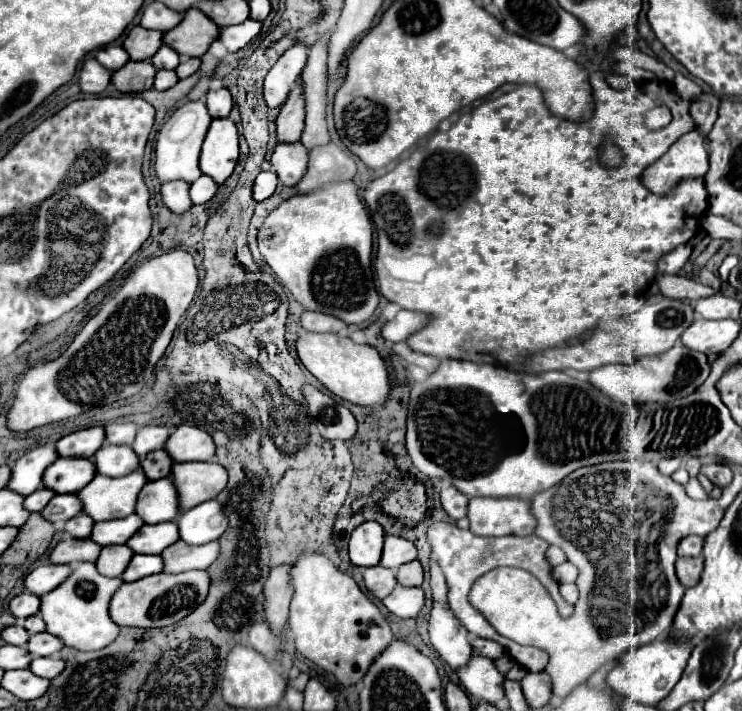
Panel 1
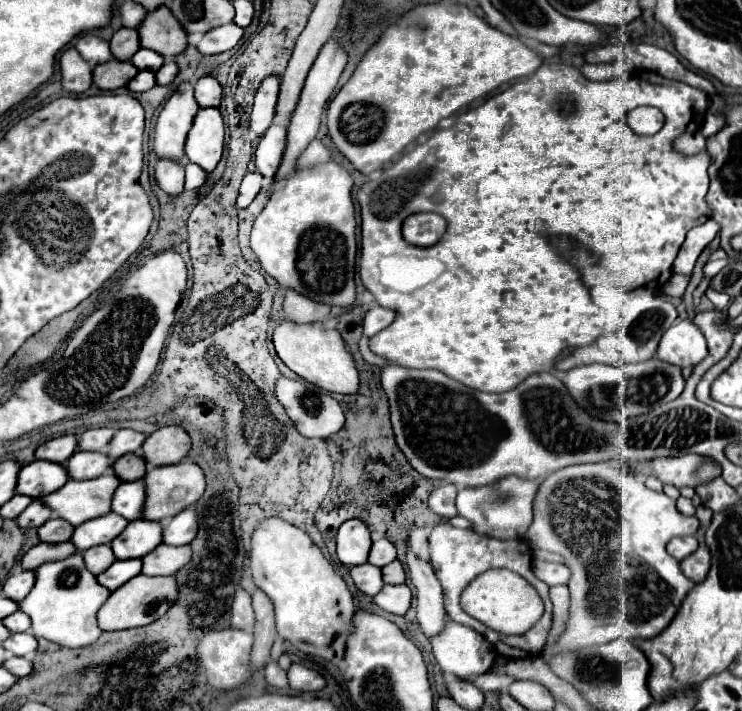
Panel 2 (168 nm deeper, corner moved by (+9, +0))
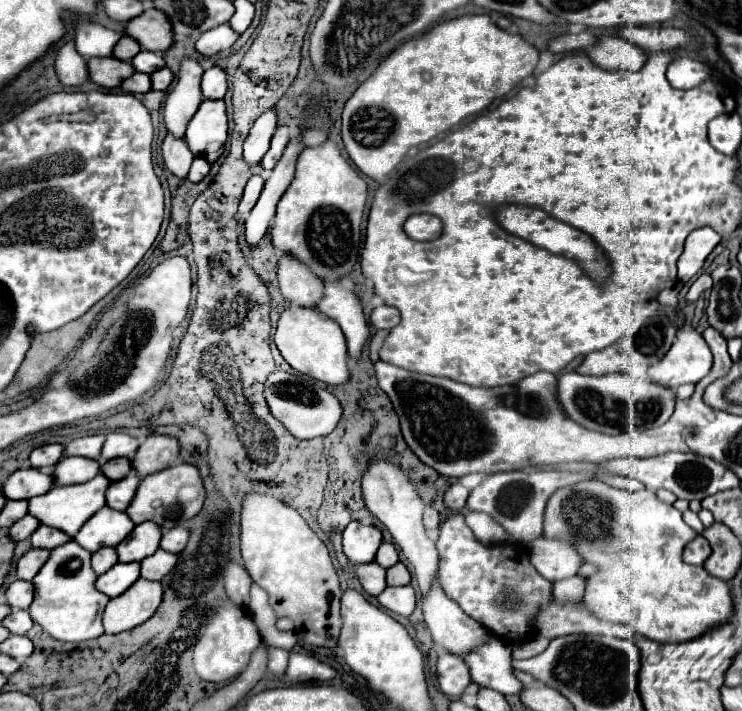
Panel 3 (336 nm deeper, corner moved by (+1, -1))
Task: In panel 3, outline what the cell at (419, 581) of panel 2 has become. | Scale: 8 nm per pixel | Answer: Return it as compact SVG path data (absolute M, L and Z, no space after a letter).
M376 460L368 466L368 472L362 478L362 494L368 510L390 530L396 544L402 546L404 556L414 566L418 586L422 590L422 596L426 596L434 582L438 582L438 550L434 542L426 536L426 530L422 526L422 510L424 504L414 488L414 484L392 464L384 460Z

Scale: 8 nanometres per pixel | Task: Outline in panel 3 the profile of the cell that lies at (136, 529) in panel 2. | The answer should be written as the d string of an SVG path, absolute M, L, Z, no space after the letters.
M152 522L138 524L124 542L116 546L120 562L142 562L160 548L162 528Z

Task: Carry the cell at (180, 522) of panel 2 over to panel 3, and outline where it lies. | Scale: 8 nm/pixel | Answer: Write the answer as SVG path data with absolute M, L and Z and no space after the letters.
M176 526L172 530L164 530L160 548L168 550L168 552L182 552L184 546L188 544L188 536L190 536L190 532L186 526Z

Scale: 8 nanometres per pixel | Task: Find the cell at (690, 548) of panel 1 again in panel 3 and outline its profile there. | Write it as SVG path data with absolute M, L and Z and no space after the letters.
M696 536L692 542L686 544L682 558L686 564L702 564L710 556L710 552L712 550L710 550L708 540L704 536Z

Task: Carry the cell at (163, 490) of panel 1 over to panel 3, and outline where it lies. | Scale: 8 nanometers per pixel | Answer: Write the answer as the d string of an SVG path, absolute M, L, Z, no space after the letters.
M130 472L126 478L122 478L118 482L112 482L106 492L106 504L114 510L124 512L128 508L128 504L134 500L138 486L140 486L140 480L138 480L136 472Z

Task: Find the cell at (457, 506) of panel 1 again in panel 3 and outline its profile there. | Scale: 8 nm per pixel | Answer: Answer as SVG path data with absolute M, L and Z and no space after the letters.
M452 484L446 492L444 492L444 504L446 508L450 508L452 512L462 512L464 506L466 506L466 500L468 500L468 490L462 486L462 484Z

